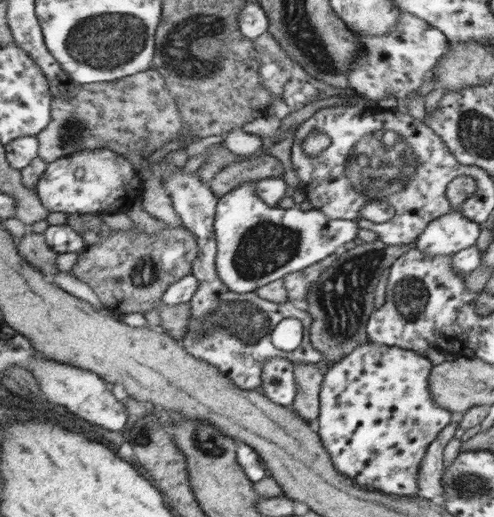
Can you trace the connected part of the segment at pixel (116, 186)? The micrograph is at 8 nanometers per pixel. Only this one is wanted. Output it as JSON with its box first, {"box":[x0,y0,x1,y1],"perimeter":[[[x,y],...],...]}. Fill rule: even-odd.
{"box":[36,148,142,214],"perimeter":[[[109,148],[86,149],[47,165],[36,189],[42,204],[51,212],[113,214],[128,213],[142,197],[142,183],[132,163]]]}

